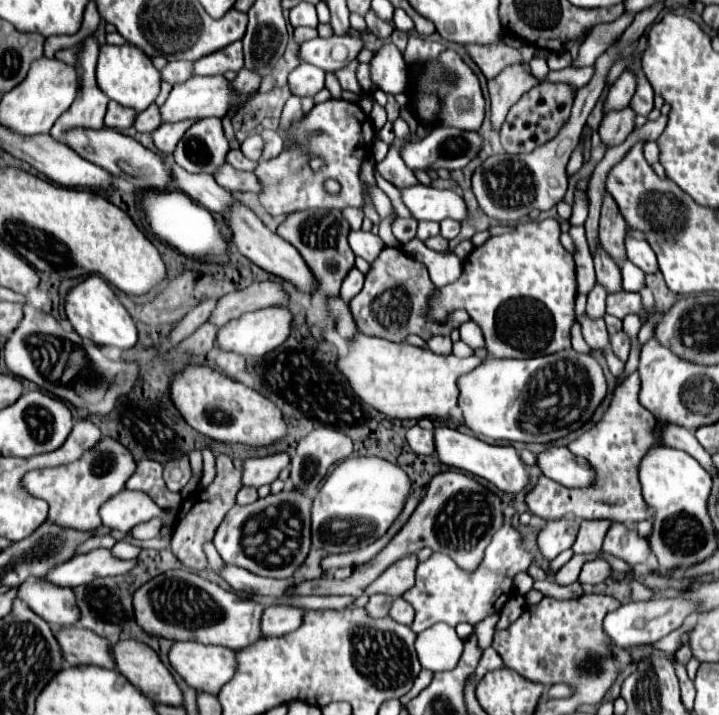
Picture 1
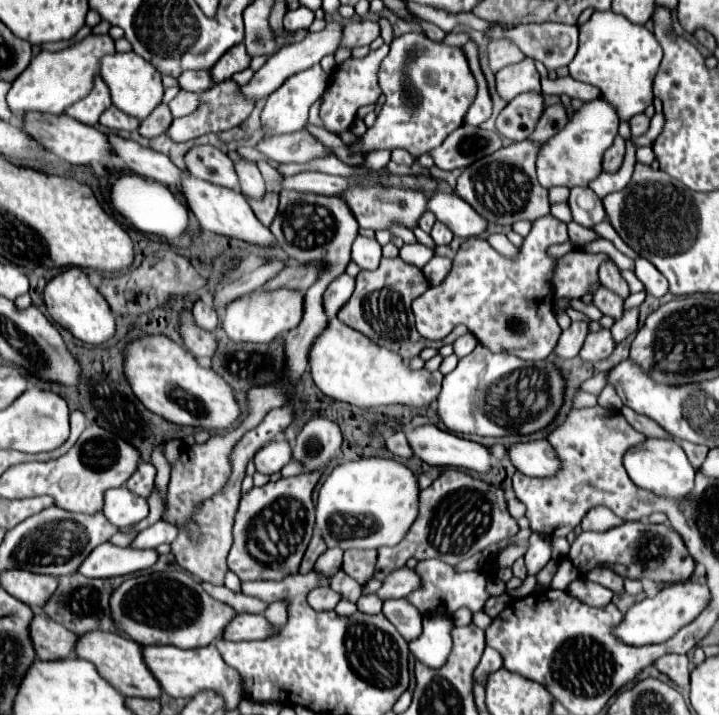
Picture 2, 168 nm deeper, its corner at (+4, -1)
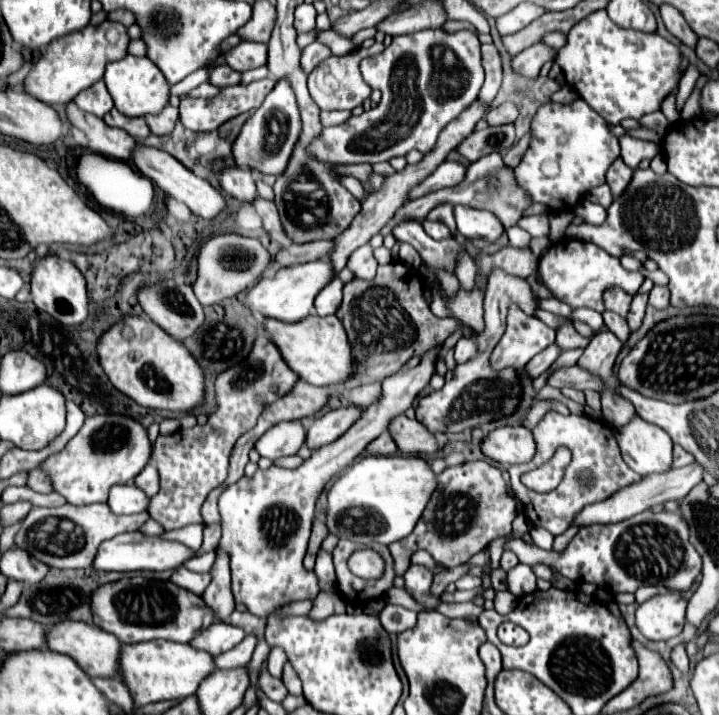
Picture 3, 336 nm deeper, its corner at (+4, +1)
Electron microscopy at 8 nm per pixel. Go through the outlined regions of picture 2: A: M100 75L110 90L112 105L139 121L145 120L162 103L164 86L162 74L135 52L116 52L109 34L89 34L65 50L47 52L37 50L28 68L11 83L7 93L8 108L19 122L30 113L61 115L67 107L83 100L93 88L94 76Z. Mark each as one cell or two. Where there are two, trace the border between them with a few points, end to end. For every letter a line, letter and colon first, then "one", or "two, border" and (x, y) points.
A: two, border (115, 52), (104, 54), (100, 58), (98, 74)

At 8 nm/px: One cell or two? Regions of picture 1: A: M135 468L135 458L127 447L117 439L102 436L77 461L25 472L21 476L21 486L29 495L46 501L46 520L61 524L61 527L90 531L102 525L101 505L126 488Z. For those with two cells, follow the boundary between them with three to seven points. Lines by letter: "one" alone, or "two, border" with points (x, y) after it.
A: one

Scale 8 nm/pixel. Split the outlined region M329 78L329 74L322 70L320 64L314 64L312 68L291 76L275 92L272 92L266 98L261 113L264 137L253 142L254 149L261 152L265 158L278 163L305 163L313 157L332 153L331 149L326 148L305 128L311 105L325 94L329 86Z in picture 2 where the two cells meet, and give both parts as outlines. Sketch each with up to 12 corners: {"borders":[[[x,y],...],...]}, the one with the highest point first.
{"borders":[[[320,64],[297,72],[266,98],[264,137],[305,128],[325,94]],[[306,128],[262,137],[253,146],[278,163],[332,153]]]}

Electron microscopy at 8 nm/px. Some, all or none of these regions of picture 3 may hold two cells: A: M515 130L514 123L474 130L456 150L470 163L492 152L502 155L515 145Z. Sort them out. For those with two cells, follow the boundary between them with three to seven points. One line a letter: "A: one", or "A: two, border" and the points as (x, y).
A: one

